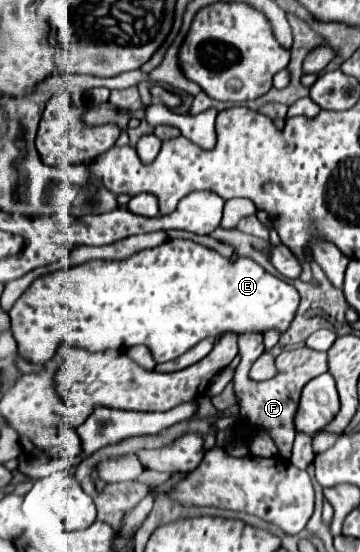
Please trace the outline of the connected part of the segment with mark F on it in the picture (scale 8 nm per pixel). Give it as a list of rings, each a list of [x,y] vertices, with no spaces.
[[[301,347],[301,349],[295,349],[295,351],[283,351],[277,357],[275,363],[277,363],[279,373],[273,379],[269,379],[269,381],[253,381],[253,379],[249,379],[249,391],[235,391],[235,393],[237,393],[237,399],[239,399],[241,415],[247,421],[251,421],[255,427],[259,425],[259,429],[267,431],[271,435],[271,439],[275,441],[275,445],[279,447],[281,457],[289,459],[291,457],[293,437],[295,437],[293,419],[297,415],[301,389],[313,377],[317,377],[321,373],[327,373],[329,363],[327,363],[327,353],[315,351],[315,349],[309,349],[309,347]]]

